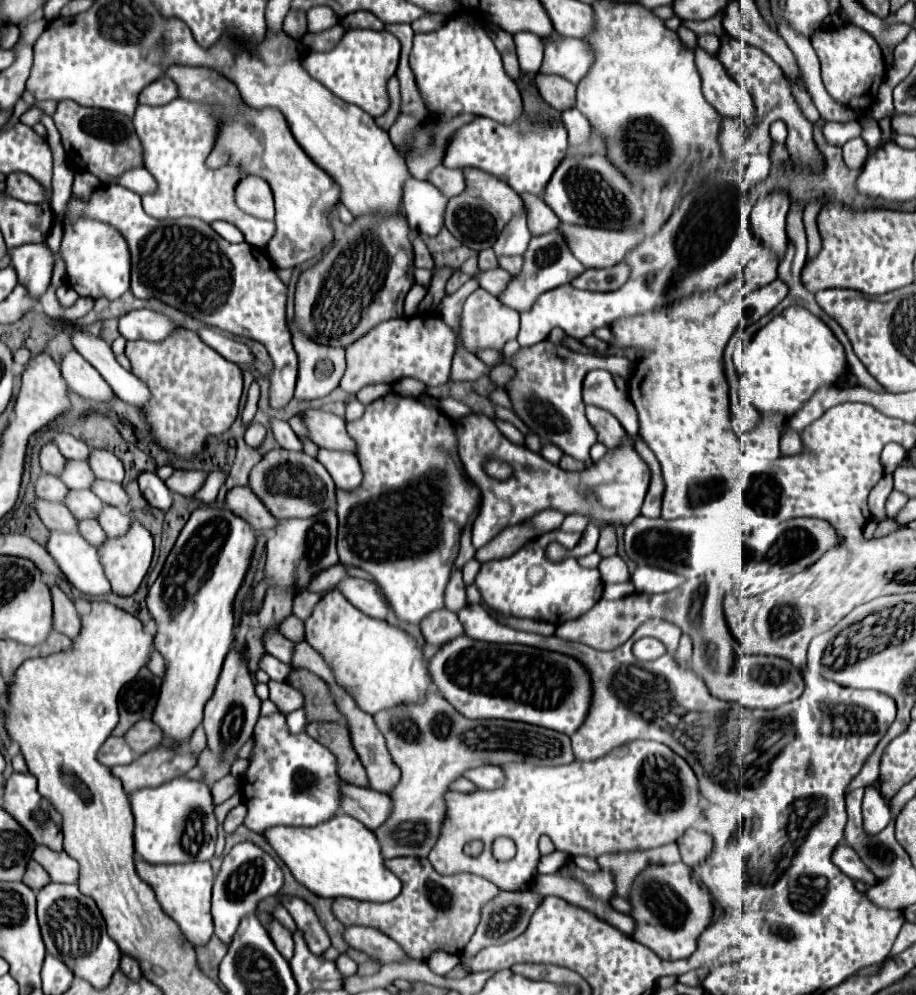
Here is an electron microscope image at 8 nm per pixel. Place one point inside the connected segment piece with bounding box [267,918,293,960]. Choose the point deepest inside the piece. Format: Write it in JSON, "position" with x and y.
{"position":[281,937]}

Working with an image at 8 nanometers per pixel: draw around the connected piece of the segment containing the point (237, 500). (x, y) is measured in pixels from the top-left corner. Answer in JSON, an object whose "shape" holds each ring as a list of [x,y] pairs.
{"shape":[[[247,486],[231,488],[225,496],[225,504],[235,516],[249,522],[255,530],[273,530],[275,524],[279,522],[277,518],[267,514],[267,508],[263,506],[263,502],[259,502],[257,496]]]}

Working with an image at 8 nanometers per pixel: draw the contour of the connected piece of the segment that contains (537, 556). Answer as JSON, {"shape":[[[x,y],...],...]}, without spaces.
{"shape":[[[561,530],[547,532],[545,536],[539,536],[539,538],[527,542],[517,551],[517,554],[513,554],[509,558],[489,560],[489,562],[481,564],[481,570],[473,584],[481,592],[483,602],[487,606],[491,606],[493,610],[499,610],[501,614],[509,614],[509,616],[517,616],[517,618],[545,620],[555,626],[559,626],[567,620],[575,620],[575,618],[583,616],[585,612],[589,612],[601,598],[603,588],[601,588],[599,570],[579,566],[573,556],[567,556],[561,562],[551,562],[545,556],[545,548],[551,542],[559,542],[567,550],[573,550],[573,546],[579,542],[579,538],[581,538],[581,534],[565,534]]]}

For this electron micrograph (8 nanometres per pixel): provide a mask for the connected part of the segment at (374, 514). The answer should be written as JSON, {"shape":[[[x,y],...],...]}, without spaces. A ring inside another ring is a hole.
{"shape":[[[391,392],[367,404],[359,420],[347,422],[347,434],[357,444],[355,456],[363,470],[363,482],[355,490],[337,490],[337,552],[347,564],[375,576],[401,620],[419,624],[429,612],[445,606],[443,590],[457,556],[461,530],[481,498],[479,488],[469,484],[457,470],[453,460],[457,440],[451,418],[435,408],[423,406],[417,398],[403,398]]]}

